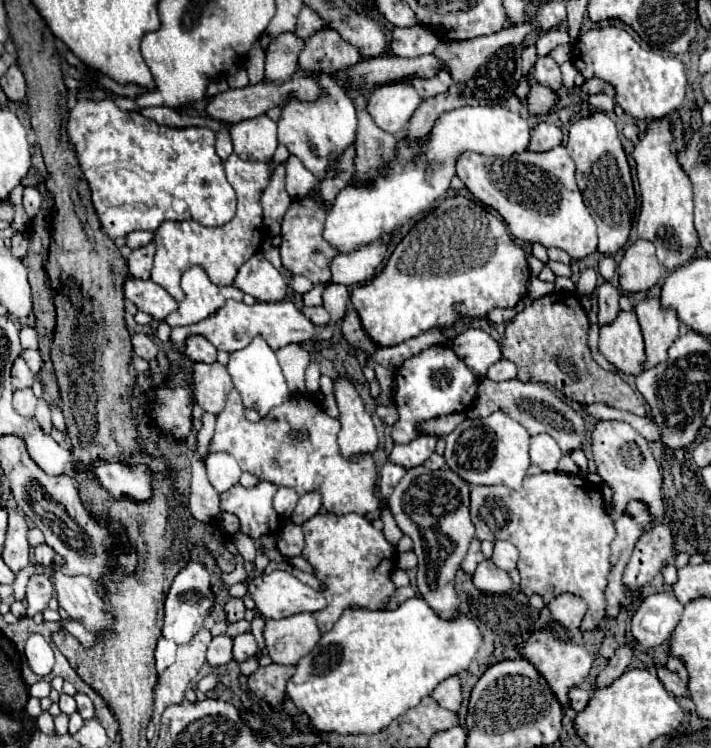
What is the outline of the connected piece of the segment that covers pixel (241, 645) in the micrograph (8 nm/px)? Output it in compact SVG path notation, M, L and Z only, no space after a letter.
M240 634L234 638L234 660L238 664L256 658L256 654L258 654L258 644L252 634Z

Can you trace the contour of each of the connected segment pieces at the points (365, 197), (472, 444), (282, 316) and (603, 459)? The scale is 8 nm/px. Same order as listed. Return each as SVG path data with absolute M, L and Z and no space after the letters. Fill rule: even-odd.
M464 106L464 108L456 108L452 112L446 112L444 116L440 116L438 124L432 130L432 136L428 140L428 144L422 148L404 148L402 142L402 156L398 152L396 160L392 164L400 164L400 170L396 170L392 164L386 168L384 178L372 182L370 186L348 186L344 188L338 198L334 200L328 216L326 216L326 226L324 226L324 238L340 252L352 252L362 244L368 244L372 240L378 240L382 234L392 232L404 224L408 224L416 214L422 210L429 210L434 206L434 202L438 198L442 198L450 186L450 178L454 176L454 160L460 152L466 150L474 150L486 156L512 156L512 154L520 154L524 150L528 150L530 144L530 136L532 136L532 128L528 126L528 122L518 114L518 112L510 112L508 108L502 106Z
M494 412L488 418L468 418L456 426L446 440L446 464L462 480L472 486L494 486L502 484L512 490L522 488L522 480L530 468L530 434L528 430L502 412Z
M228 300L224 304L224 308L220 308L220 312L216 312L216 316L210 316L208 320L196 322L192 326L178 326L172 328L170 332L170 340L174 344L184 344L186 338L190 336L204 336L206 340L210 340L218 350L224 352L234 352L234 350L242 350L246 348L256 336L262 336L266 340L266 344L272 350L284 348L288 344L302 344L302 342L310 342L318 336L316 326L288 300L282 302L256 302L252 306L246 306L244 302L236 302L236 300Z
M602 420L592 432L592 454L598 466L598 474L604 484L612 490L612 518L626 514L626 506L632 500L644 502L654 520L662 520L666 514L666 504L662 498L662 476L658 462L654 460L648 442L626 422Z

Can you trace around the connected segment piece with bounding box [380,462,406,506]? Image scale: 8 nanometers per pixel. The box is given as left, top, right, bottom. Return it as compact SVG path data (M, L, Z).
M386 462L382 472L380 472L380 492L382 492L382 506L386 506L386 498L390 496L392 488L402 480L406 474L406 468L394 462Z

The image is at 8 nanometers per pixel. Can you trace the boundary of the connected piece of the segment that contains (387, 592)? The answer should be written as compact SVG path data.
M316 514L302 524L302 530L306 540L302 556L316 568L316 578L326 584L324 596L328 600L328 608L314 614L320 632L328 632L344 610L378 610L384 600L392 596L396 586L390 582L388 574L394 568L392 560L396 558L396 548L370 520L360 514Z

